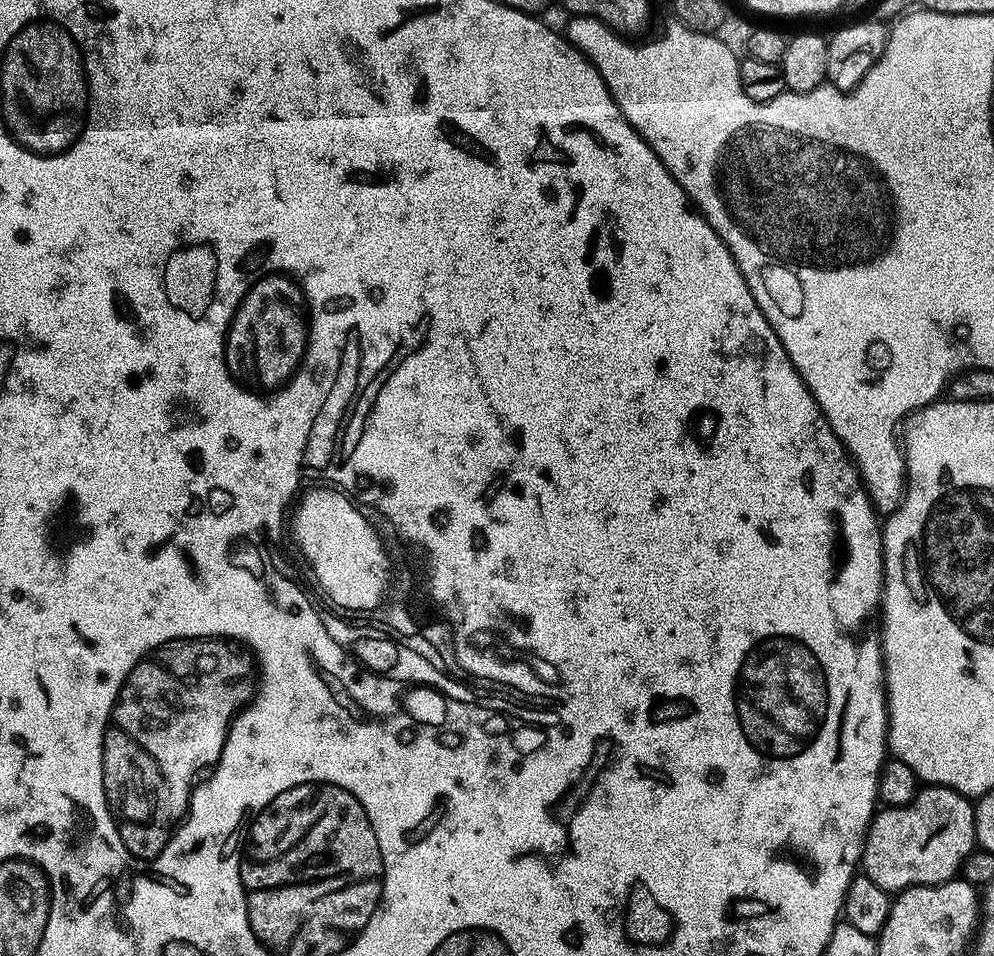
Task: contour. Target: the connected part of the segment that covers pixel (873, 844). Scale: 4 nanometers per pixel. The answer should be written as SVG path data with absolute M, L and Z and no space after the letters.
M924 786L906 806L885 807L877 811L876 819L872 821L872 826L868 830L868 841L864 843L863 875L868 876L870 882L882 886L882 890L886 890L889 894L899 894L922 886L945 884L957 879L961 875L964 863L978 848L975 810L975 803L961 792L955 792L953 788Z

